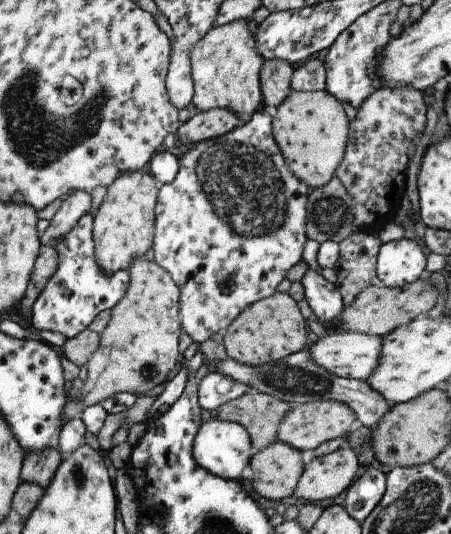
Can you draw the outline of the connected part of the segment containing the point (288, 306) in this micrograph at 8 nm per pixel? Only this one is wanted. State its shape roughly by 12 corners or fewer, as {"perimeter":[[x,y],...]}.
{"perimeter":[[287,292],[247,305],[222,332],[227,357],[249,366],[306,349]]}

